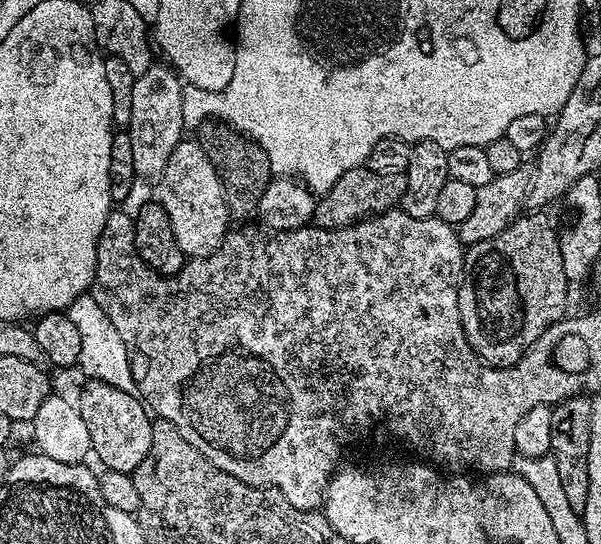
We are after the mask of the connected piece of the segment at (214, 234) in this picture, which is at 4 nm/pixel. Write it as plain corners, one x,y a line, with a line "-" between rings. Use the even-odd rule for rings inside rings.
184,138
169,153
169,165
165,165
163,176
157,181
157,201
169,213
169,221
173,221
173,237
177,237
184,256
204,259
218,249
227,235
229,212
223,186
213,161
205,157
205,149
194,138

